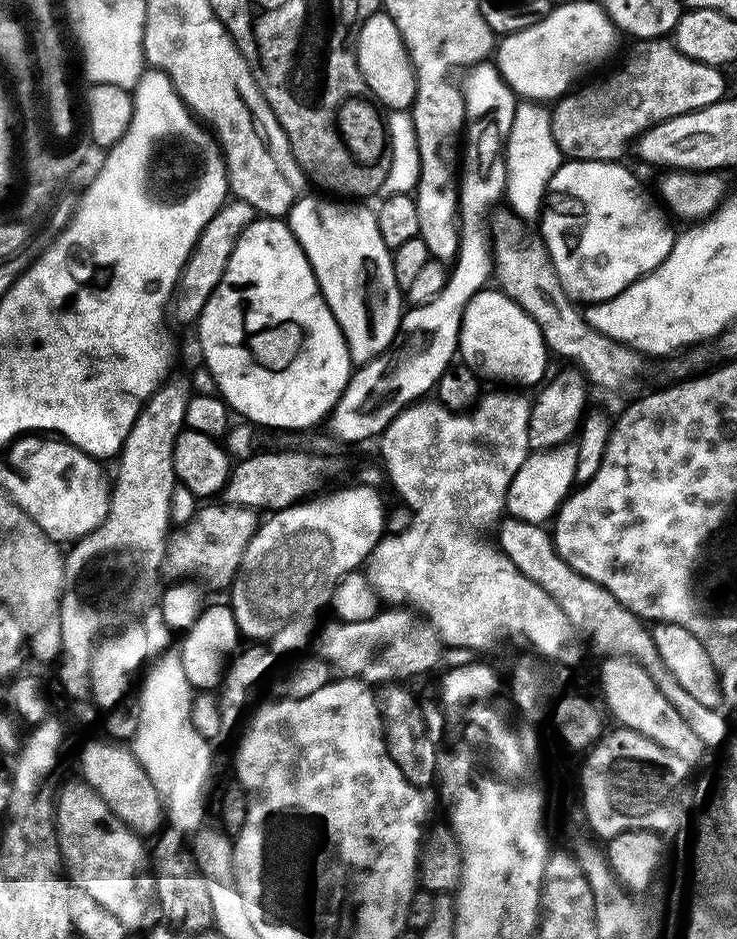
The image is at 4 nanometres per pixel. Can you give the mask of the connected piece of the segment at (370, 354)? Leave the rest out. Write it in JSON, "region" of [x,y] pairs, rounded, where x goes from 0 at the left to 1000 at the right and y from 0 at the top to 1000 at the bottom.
{"region":[[[412,207],[392,223],[388,237],[402,250],[402,257],[410,262],[426,288],[434,312],[440,314],[440,319],[448,326],[467,362],[472,365],[472,376],[479,389],[490,390],[522,378],[532,361],[544,353],[545,307],[537,301],[532,268],[524,258],[518,258],[509,225],[503,220],[493,222],[488,217],[460,217],[456,213],[433,213],[429,209]]]}

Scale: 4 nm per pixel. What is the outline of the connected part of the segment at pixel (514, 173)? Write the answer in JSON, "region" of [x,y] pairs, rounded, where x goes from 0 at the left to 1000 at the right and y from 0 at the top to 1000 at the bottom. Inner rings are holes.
{"region":[[[722,109],[704,110],[692,138],[684,147],[684,169],[691,177],[687,213],[695,216],[691,217],[693,225],[714,236],[722,236],[722,233],[726,235],[734,229],[733,216],[741,210],[744,192],[763,174],[763,163],[750,147],[748,129],[742,120],[731,115],[731,112]]]}

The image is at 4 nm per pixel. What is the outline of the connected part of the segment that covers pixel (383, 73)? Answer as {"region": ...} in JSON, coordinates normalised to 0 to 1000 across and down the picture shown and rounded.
{"region":[[[512,11],[494,20],[494,26],[488,30],[482,47],[483,68],[488,71],[488,84],[494,87],[494,93],[501,99],[512,102],[509,105],[526,114],[526,117],[554,117],[558,116],[564,104],[566,85],[564,76],[555,60],[555,51],[550,46],[540,28],[529,16],[521,11]]]}

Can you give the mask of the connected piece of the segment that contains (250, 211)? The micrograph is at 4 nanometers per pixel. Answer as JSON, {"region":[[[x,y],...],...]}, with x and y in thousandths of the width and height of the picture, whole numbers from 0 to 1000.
{"region":[[[316,212],[305,216],[303,220],[293,226],[290,232],[281,237],[278,245],[280,251],[274,256],[274,262],[269,265],[269,271],[263,273],[255,292],[252,292],[252,314],[242,312],[240,319],[233,329],[233,339],[247,347],[262,346],[270,340],[271,332],[284,317],[284,313],[293,307],[296,299],[300,298],[305,290],[305,281],[309,278],[320,252],[324,248],[341,237],[346,231],[347,225],[339,216],[331,213]]]}

